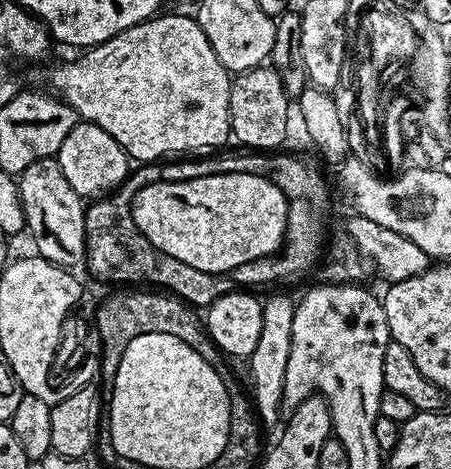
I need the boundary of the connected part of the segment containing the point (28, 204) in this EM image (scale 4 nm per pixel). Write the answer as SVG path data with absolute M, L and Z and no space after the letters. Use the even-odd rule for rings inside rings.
M46 157L37 163L29 163L25 171L18 174L19 194L25 207L26 232L35 240L34 252L54 265L75 267L84 260L86 247L84 198L78 197L69 187L69 179L61 171L55 157Z

